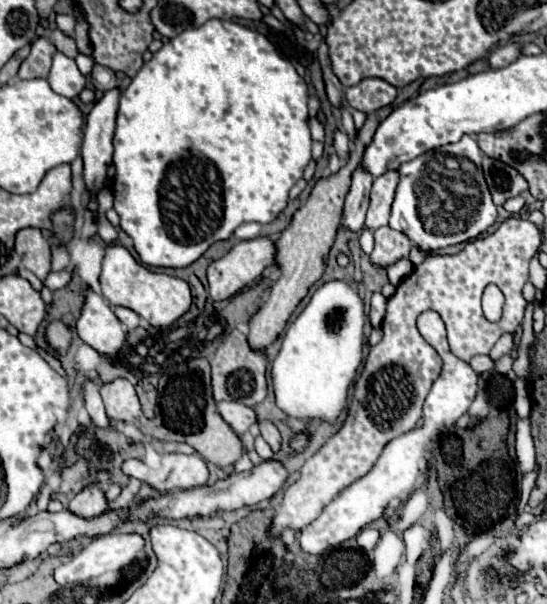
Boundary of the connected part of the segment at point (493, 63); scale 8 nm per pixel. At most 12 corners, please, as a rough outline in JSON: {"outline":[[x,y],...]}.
{"outline":[[502,45],[488,55],[490,69],[500,69],[518,59],[520,47]]}

